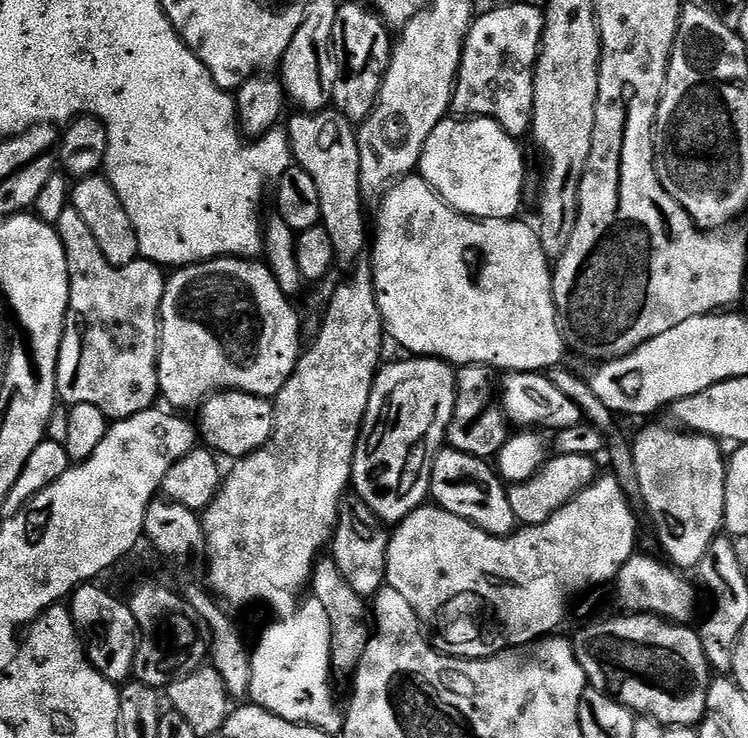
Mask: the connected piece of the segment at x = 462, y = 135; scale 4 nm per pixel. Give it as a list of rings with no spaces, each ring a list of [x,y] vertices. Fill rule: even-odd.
[[[445,118],[426,138],[419,175],[456,212],[473,220],[510,220],[524,200],[521,141],[490,118]]]

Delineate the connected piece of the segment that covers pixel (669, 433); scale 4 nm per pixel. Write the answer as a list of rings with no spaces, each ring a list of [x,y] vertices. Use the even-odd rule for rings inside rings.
[[[652,424],[642,429],[631,445],[636,480],[640,483],[639,495],[644,496],[656,523],[660,544],[664,547],[663,555],[677,569],[688,570],[684,568],[699,565],[709,555],[708,547],[724,523],[726,456],[720,453],[721,445],[713,437],[671,427]]]

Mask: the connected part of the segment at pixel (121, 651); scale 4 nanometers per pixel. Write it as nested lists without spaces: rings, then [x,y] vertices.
[[[89,582],[80,585],[70,597],[72,617],[76,623],[77,633],[83,643],[85,652],[88,653],[88,660],[97,670],[113,682],[124,682],[133,675],[136,667],[136,653],[138,651],[138,639],[136,640],[136,624],[138,617],[132,613],[131,607],[124,604],[116,596],[111,596],[104,588],[99,588],[99,583]]]

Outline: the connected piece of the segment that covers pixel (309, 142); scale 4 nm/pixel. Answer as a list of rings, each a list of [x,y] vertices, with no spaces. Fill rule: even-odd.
[[[300,110],[295,114],[297,116],[286,124],[292,159],[299,168],[306,170],[306,174],[310,174],[310,178],[314,178],[314,186],[318,186],[318,203],[322,205],[320,224],[326,234],[330,234],[330,242],[336,255],[335,263],[355,265],[361,259],[360,251],[364,248],[364,242],[370,238],[369,225],[367,228],[364,222],[366,202],[360,194],[357,129],[353,121],[347,120],[342,113],[335,110]]]

